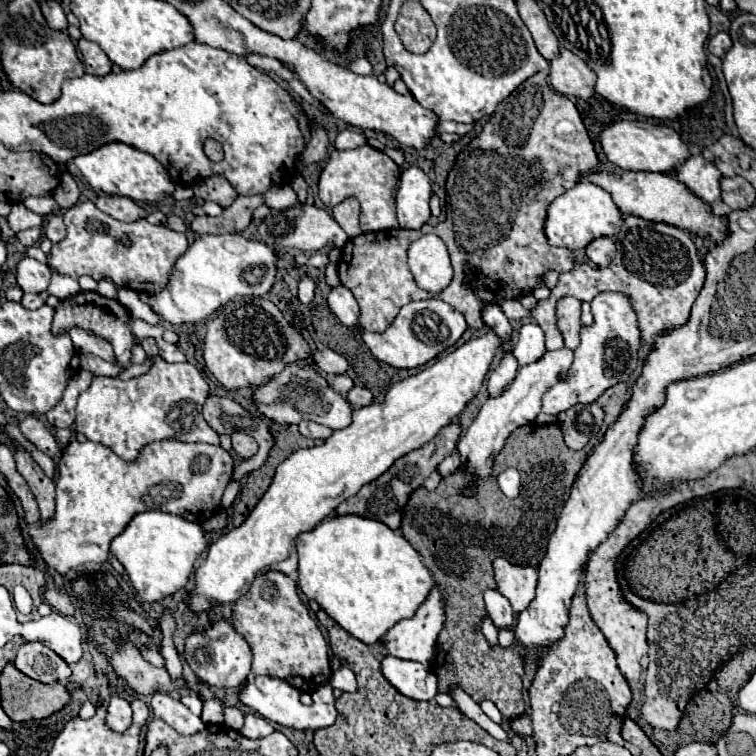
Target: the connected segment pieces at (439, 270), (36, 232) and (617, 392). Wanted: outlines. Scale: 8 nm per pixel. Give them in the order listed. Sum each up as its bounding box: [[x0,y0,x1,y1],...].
[[408,234,452,292],[16,228,42,246],[596,384,628,424]]

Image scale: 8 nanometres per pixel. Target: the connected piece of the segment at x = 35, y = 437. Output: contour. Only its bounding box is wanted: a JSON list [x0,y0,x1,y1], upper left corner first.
[20,416,60,456]

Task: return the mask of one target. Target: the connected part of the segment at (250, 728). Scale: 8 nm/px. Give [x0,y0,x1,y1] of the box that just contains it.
[240,714,274,740]

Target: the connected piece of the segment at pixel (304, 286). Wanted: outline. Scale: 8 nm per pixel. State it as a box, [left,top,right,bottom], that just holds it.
[298,274,314,304]

